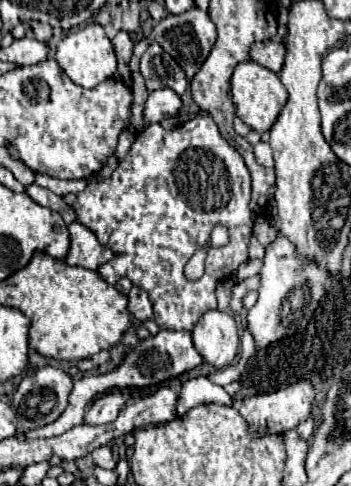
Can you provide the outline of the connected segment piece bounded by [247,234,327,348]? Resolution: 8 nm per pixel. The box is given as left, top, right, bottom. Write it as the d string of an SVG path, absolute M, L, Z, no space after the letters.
M279 234L277 240L271 242L265 254L265 264L261 268L259 300L247 312L247 328L255 338L255 346L267 348L269 344L281 338L287 338L287 336L293 336L295 332L305 330L309 320L313 318L315 308L319 306L321 296L325 294L325 288L323 288L325 282L327 282L327 274L319 270L315 262L303 262L295 246Z

